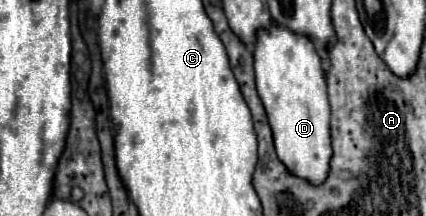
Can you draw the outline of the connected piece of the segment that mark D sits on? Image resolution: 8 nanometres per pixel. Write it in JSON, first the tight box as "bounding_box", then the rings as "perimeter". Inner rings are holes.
{"bounding_box":[254,24,332,186],"perimeter":[[[272,24],[268,32],[258,32],[254,70],[258,96],[264,104],[280,162],[290,174],[320,186],[330,172],[332,144],[326,78],[314,42],[306,36],[290,34],[290,30],[282,30],[282,26]]]}

